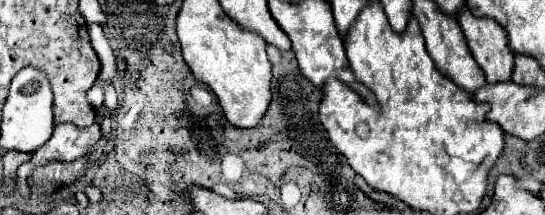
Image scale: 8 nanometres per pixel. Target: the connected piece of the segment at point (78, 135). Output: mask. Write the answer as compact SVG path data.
M59 123L53 129L53 137L33 153L29 163L23 163L17 171L19 177L27 177L37 165L47 165L51 161L73 161L87 155L89 149L101 139L101 129L97 123L89 127L77 127L71 123Z

